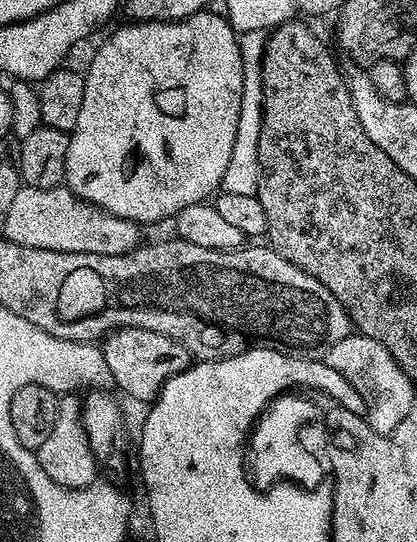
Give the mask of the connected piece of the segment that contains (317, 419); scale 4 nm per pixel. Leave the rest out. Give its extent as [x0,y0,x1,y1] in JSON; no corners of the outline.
[248,393,334,489]

